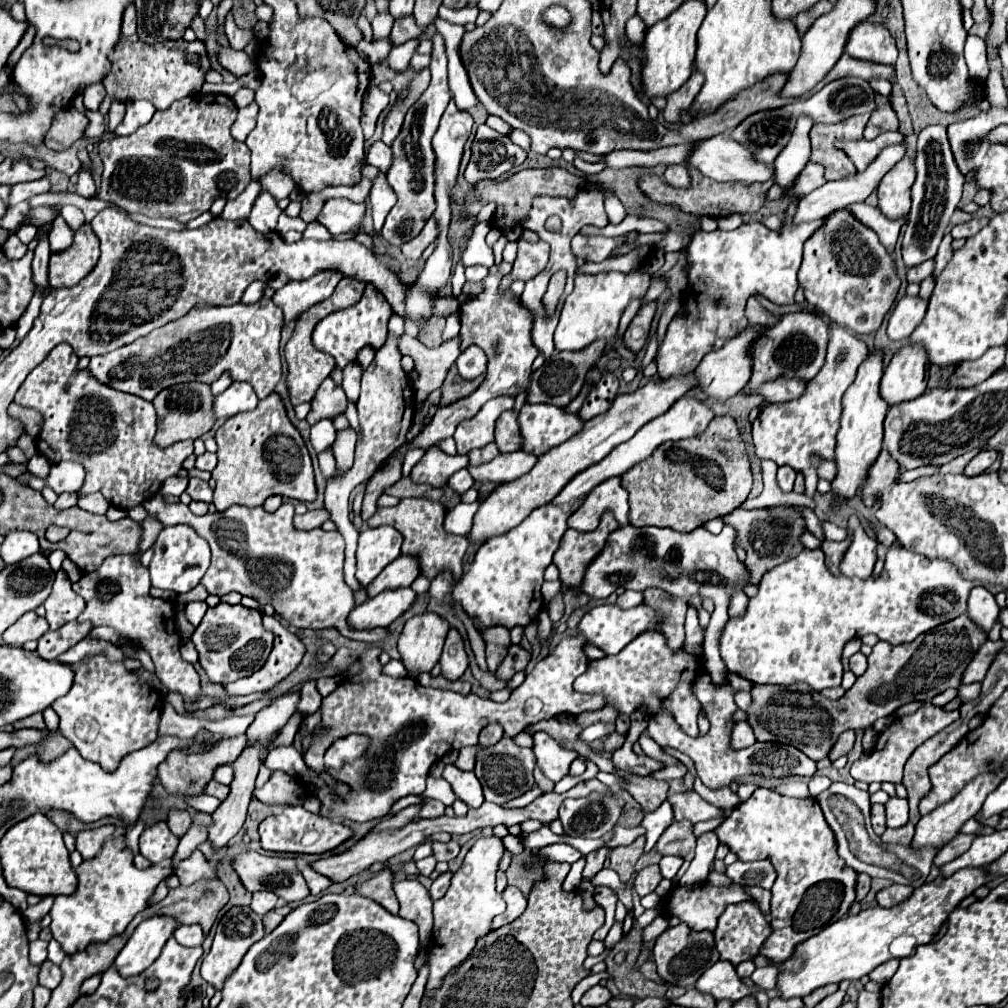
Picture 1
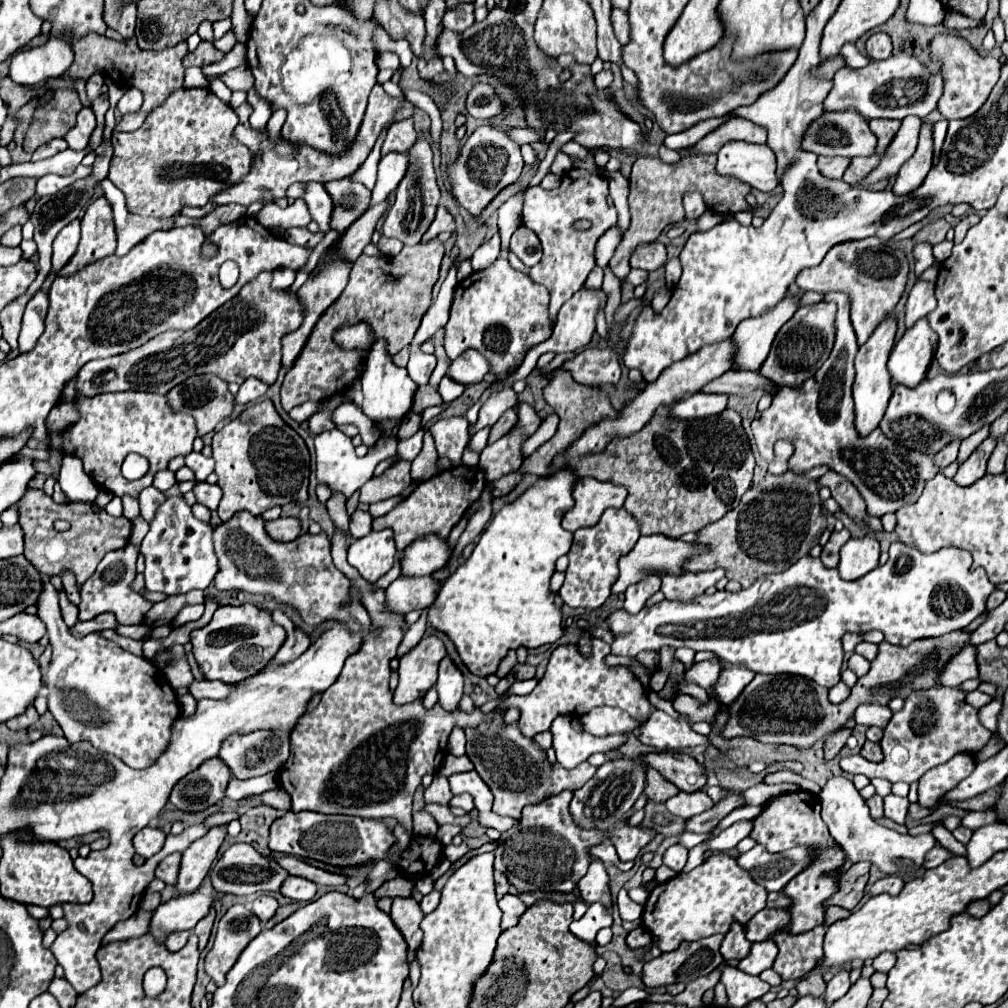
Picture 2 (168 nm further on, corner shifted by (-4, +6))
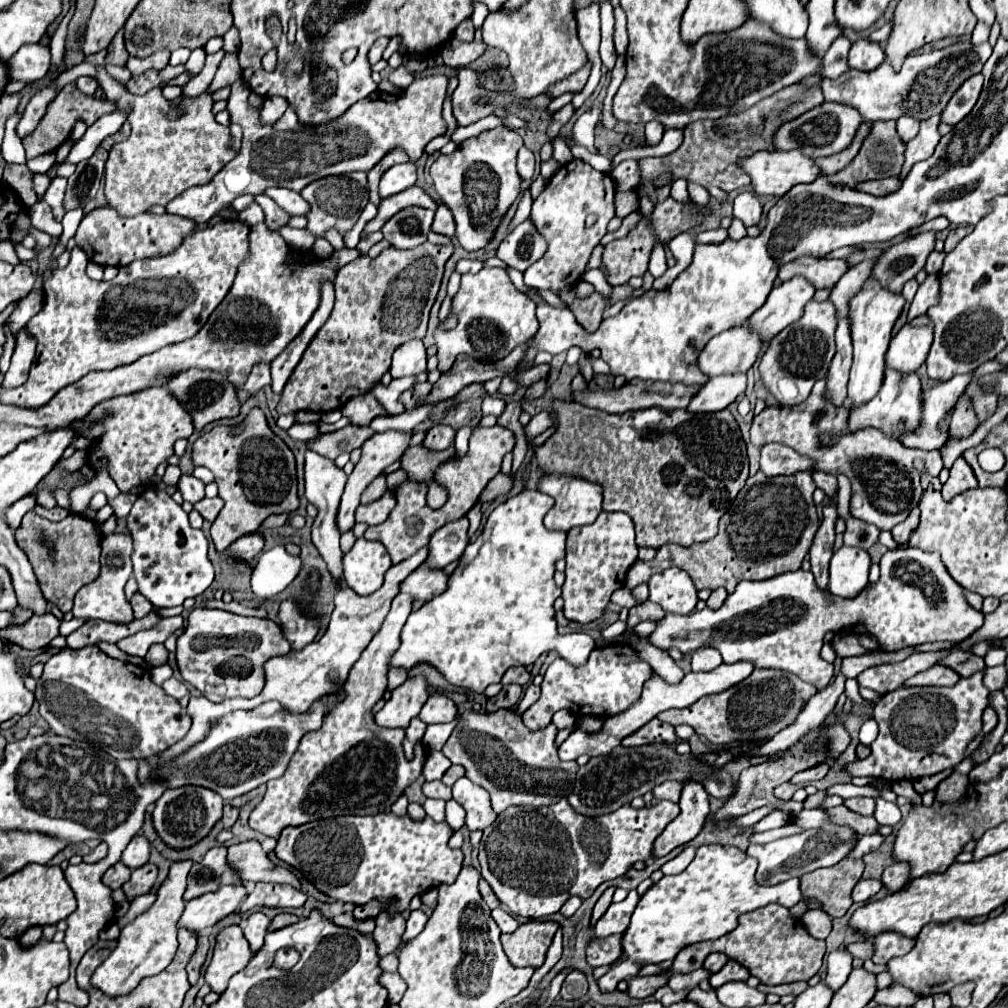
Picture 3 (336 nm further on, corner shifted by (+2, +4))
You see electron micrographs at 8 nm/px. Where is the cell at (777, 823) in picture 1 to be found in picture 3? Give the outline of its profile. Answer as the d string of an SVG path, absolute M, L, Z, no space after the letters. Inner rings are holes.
M729 961L719 973L715 973L711 979L709 979L709 983L717 989L717 987L721 987L723 983L727 983L727 981L747 981L749 979L749 971L747 971L747 967L743 967L739 961Z

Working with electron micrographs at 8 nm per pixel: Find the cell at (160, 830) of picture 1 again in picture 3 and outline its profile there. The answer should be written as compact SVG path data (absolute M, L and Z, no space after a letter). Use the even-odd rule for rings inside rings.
M135 835L129 845L125 847L123 855L121 855L121 861L131 867L131 869L137 869L141 865L145 865L149 861L149 855L151 855L151 843L143 837L143 835Z

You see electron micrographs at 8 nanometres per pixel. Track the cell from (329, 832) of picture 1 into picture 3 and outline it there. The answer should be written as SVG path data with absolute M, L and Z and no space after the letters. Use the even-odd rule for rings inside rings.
M393 813L365 815L365 817L337 817L337 819L311 821L297 827L285 827L277 839L275 855L287 865L299 869L309 881L315 883L319 891L327 893L331 899L345 903L353 901L355 905L363 905L371 899L389 901L395 897L399 899L399 903L395 907L389 907L387 911L397 913L409 907L413 895L421 895L429 887L437 887L441 883L453 883L453 879L457 879L463 865L463 853L447 847L449 837L451 837L449 825L435 823L431 817L425 817L423 821L411 821L407 815L397 817Z

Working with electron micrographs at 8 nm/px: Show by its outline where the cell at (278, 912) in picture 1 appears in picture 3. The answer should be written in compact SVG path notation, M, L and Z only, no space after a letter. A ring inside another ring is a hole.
M281 913L281 915L277 915L277 917L271 921L271 925L269 925L269 931L281 929L281 927L285 927L285 925L291 925L291 923L295 923L297 919L299 919L297 915L291 915L291 913Z

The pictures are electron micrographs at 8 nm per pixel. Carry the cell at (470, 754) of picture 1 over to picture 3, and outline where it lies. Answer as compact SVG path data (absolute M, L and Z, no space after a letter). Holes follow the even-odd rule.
M451 765L447 771L445 771L445 775L443 775L443 783L447 785L447 787L451 787L459 777L463 777L465 775L465 769L461 767L461 765Z

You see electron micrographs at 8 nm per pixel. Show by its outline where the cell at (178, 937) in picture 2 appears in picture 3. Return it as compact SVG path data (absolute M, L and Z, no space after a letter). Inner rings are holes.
M193 859L171 863L169 875L157 889L155 903L151 905L149 911L145 911L143 915L139 915L135 921L131 921L129 925L121 929L117 947L93 973L93 979L91 979L93 987L97 985L107 995L125 995L133 991L133 987L137 987L137 983L143 977L157 975L173 961L177 953L177 919L181 917L185 908L183 893L187 887L187 875L191 867L193 867Z

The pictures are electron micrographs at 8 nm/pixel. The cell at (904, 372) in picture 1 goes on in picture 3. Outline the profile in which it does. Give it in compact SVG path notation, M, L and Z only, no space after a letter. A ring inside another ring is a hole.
M927 315L905 323L901 331L891 339L891 345L885 355L887 367L901 373L917 371L927 359L931 341L933 341L933 325Z

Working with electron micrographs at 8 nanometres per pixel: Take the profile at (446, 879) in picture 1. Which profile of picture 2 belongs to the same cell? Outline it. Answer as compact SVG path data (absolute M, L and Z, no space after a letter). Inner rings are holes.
M431 891L429 895L425 895L423 899L421 899L421 909L423 909L423 913L425 915L429 915L431 911L435 911L437 909L437 905L439 905L439 893L437 891Z

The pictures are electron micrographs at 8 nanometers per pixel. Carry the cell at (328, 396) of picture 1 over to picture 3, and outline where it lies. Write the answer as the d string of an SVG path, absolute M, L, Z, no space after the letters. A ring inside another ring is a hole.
M347 425L339 431L331 431L331 433L321 433L315 439L309 439L307 447L311 451L317 451L319 455L325 455L329 459L335 459L339 453L349 453L357 447L361 447L361 443L365 439L369 439L369 435L373 435L373 431L369 427L355 427L355 425Z

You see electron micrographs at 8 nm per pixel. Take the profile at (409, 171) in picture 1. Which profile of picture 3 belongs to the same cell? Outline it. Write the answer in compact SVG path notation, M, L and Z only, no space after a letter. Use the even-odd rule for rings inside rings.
M407 207L393 215L381 231L395 249L413 249L427 241L431 221L433 211L423 207Z

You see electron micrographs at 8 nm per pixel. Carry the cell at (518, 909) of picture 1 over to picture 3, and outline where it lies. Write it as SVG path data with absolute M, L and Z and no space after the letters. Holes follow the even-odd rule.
M497 907L497 909L493 909L491 911L491 915L493 915L493 919L495 919L495 923L499 925L499 929L501 929L501 933L513 933L517 927L519 927L519 923L517 923L517 919L511 915L511 913L507 913L505 909L501 909L501 907Z

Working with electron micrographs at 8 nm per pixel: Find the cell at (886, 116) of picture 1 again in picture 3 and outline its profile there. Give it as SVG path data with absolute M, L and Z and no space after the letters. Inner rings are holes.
M895 121L871 123L871 127L873 129L863 139L863 145L851 165L829 177L829 181L855 187L863 179L897 177L901 173L905 145L901 145L901 139L895 131Z

